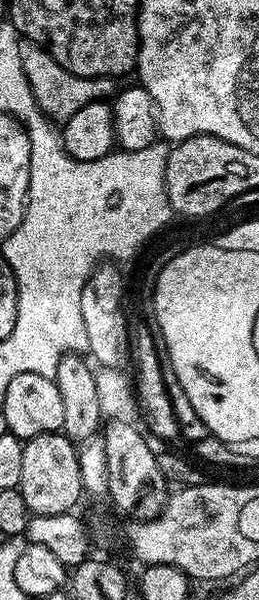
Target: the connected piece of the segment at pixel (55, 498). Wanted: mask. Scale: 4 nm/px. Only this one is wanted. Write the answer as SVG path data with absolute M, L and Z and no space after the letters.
M60 431L42 433L27 440L22 449L22 481L18 489L26 500L26 509L30 509L33 515L75 512L80 495L85 494L77 444L69 441Z

